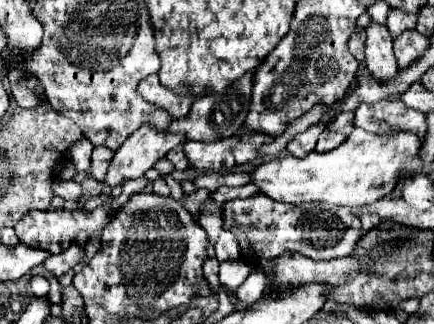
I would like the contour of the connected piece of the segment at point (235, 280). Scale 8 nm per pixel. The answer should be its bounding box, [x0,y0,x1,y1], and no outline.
[220,259,252,291]

